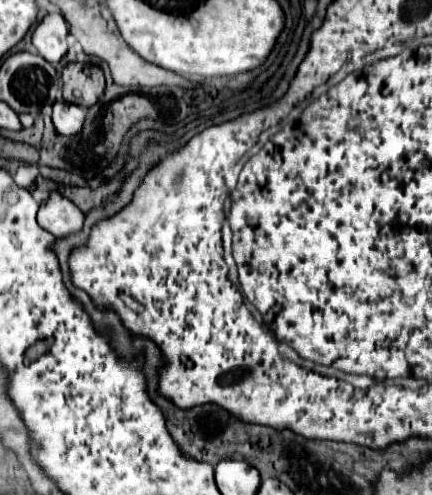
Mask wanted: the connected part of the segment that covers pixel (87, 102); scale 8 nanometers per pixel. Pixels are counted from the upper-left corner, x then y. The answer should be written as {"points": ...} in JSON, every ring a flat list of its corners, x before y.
{"points":[[67,63,63,67,63,99,83,107,91,107,99,101,105,89,105,77,101,67,91,63]]}

